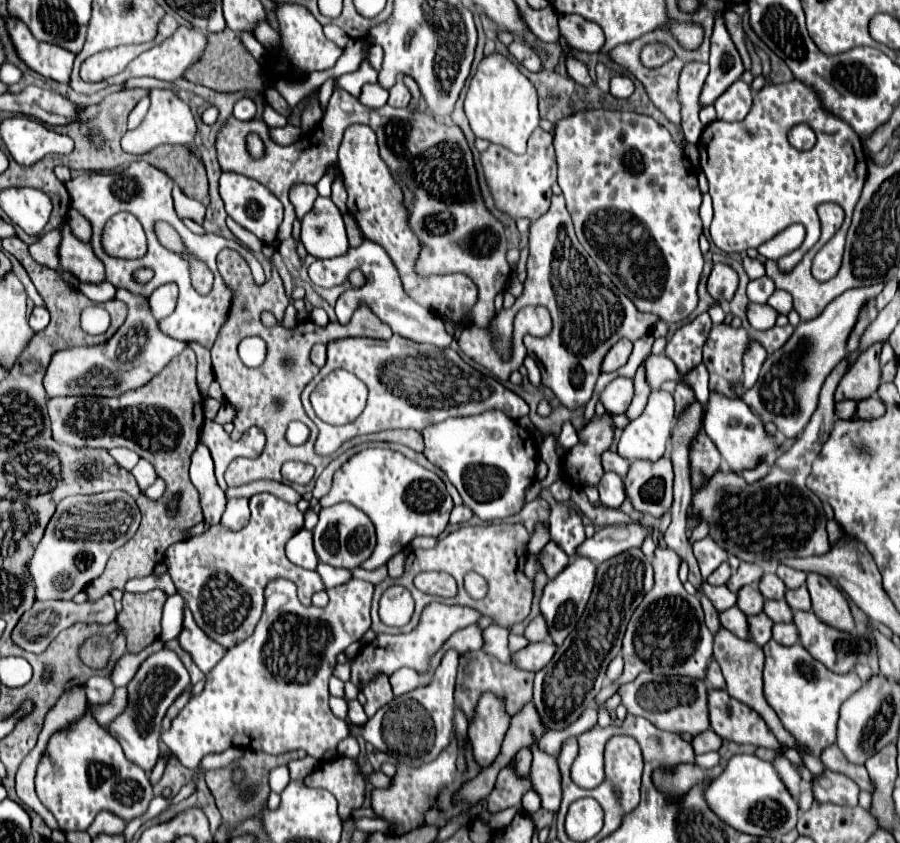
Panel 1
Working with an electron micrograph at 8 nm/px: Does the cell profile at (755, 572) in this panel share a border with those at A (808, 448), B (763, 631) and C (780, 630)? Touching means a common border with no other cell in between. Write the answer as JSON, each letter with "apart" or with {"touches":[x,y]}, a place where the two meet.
{"A":{"touches":[753,563]},"B":"apart","C":"apart"}

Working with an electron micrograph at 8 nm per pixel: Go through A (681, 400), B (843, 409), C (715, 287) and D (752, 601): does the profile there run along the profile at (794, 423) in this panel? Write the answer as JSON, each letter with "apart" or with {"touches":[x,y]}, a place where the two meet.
{"A":"apart","B":"apart","C":"apart","D":"apart"}

